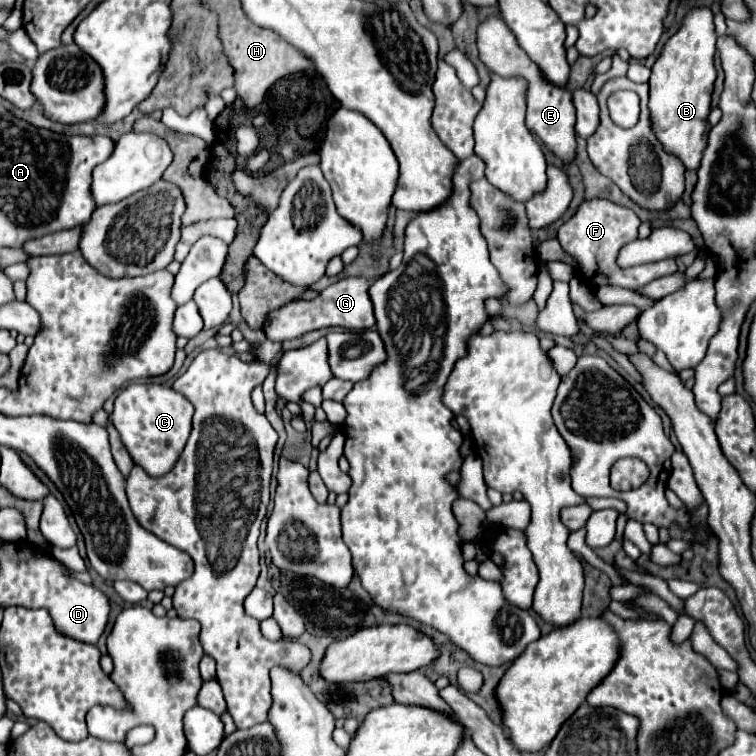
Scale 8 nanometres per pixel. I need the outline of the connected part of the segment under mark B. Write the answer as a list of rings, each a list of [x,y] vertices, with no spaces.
[[[701,5],[689,9],[677,33],[663,45],[649,79],[649,109],[655,135],[663,143],[665,151],[677,155],[687,169],[699,167],[701,153],[707,145],[707,133],[711,129],[711,125],[707,125],[707,115],[713,83],[717,79],[715,41],[717,33],[711,7]]]

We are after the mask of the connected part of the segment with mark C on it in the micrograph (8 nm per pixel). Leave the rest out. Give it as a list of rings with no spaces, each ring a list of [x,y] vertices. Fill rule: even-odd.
[[[135,383],[121,391],[115,399],[115,411],[111,415],[111,421],[119,431],[133,461],[141,465],[149,475],[157,477],[171,471],[177,457],[181,455],[191,433],[191,417],[193,405],[175,389],[157,383]]]

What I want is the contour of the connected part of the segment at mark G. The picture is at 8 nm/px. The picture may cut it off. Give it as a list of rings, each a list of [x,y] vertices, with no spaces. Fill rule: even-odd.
[[[343,277],[331,283],[327,289],[321,291],[317,299],[311,303],[291,303],[285,305],[281,311],[271,313],[271,317],[263,327],[267,339],[271,341],[289,341],[297,339],[309,331],[323,329],[323,327],[347,327],[351,331],[365,331],[375,325],[373,303],[369,299],[369,281],[365,277]]]

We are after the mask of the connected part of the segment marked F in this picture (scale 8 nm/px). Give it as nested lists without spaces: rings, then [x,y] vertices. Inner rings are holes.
[[[593,197],[593,199],[581,201],[575,215],[559,227],[557,239],[559,239],[561,247],[571,257],[575,257],[577,269],[579,269],[577,275],[591,291],[599,289],[603,285],[625,287],[625,289],[641,289],[655,279],[674,274],[678,271],[678,267],[674,258],[655,261],[655,263],[645,263],[645,265],[637,265],[637,267],[625,267],[625,269],[621,269],[617,265],[619,249],[625,243],[638,238],[640,224],[641,220],[629,207],[615,203],[615,201],[609,201],[609,199]]]

